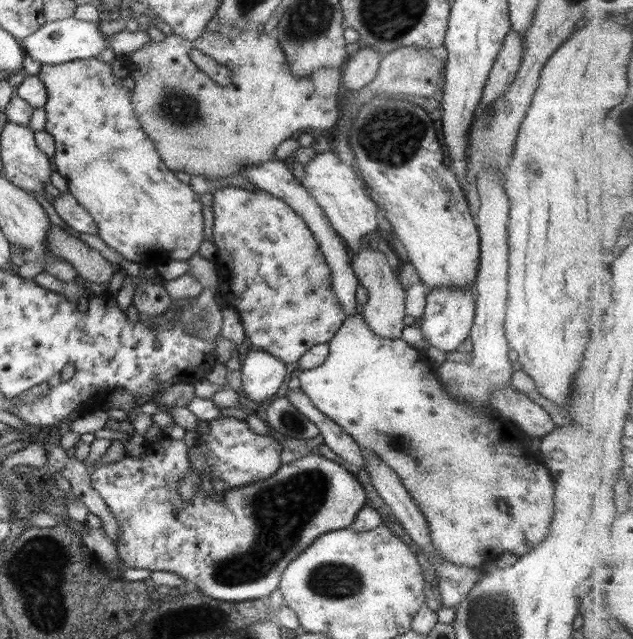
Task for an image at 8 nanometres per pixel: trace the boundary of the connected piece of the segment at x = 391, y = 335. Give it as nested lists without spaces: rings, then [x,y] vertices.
[[[375,230],[369,236],[370,240],[362,247],[358,253],[354,254],[350,265],[353,273],[358,281],[358,286],[364,287],[367,292],[367,301],[362,306],[358,313],[362,317],[363,323],[368,325],[371,333],[378,338],[399,339],[404,324],[401,320],[404,319],[405,292],[399,281],[396,279],[392,269],[384,257],[384,237]]]

